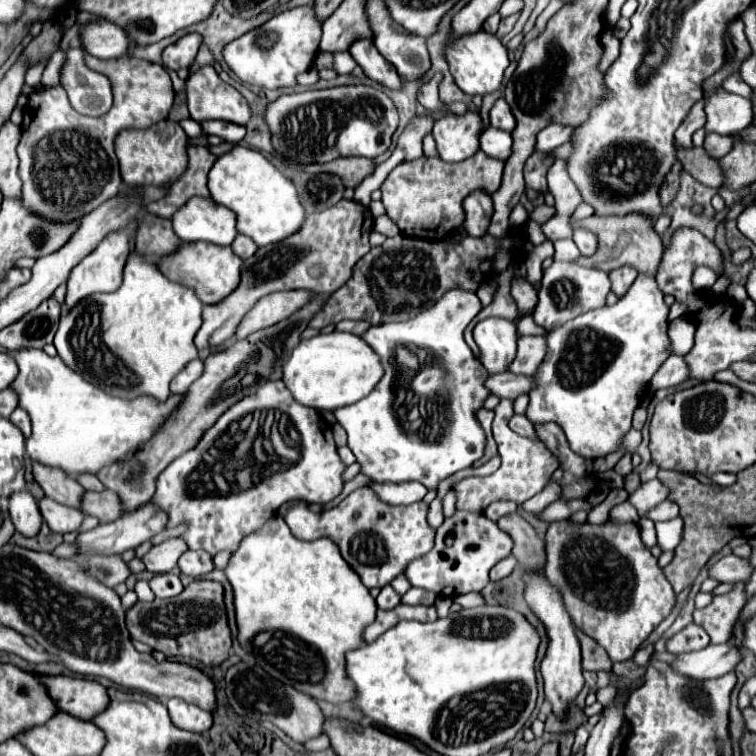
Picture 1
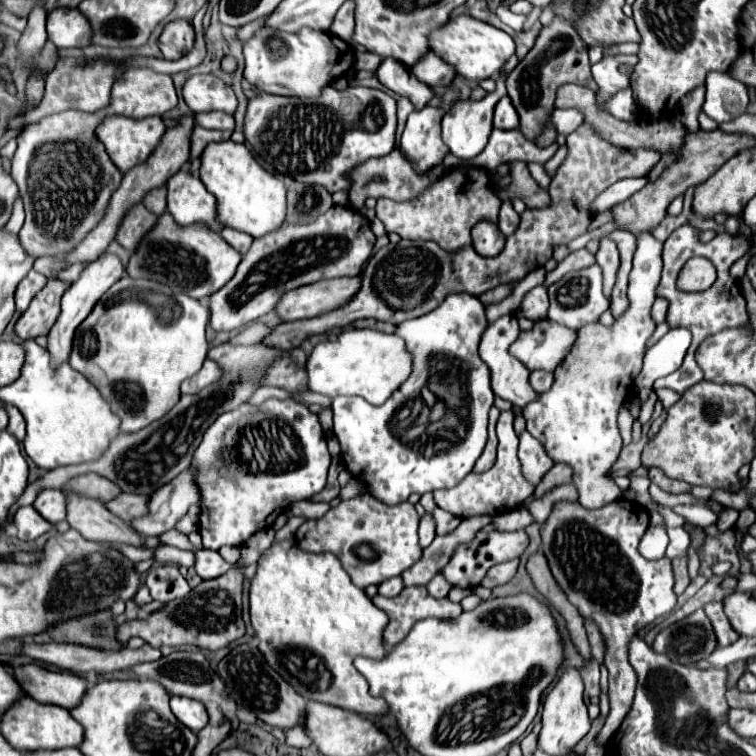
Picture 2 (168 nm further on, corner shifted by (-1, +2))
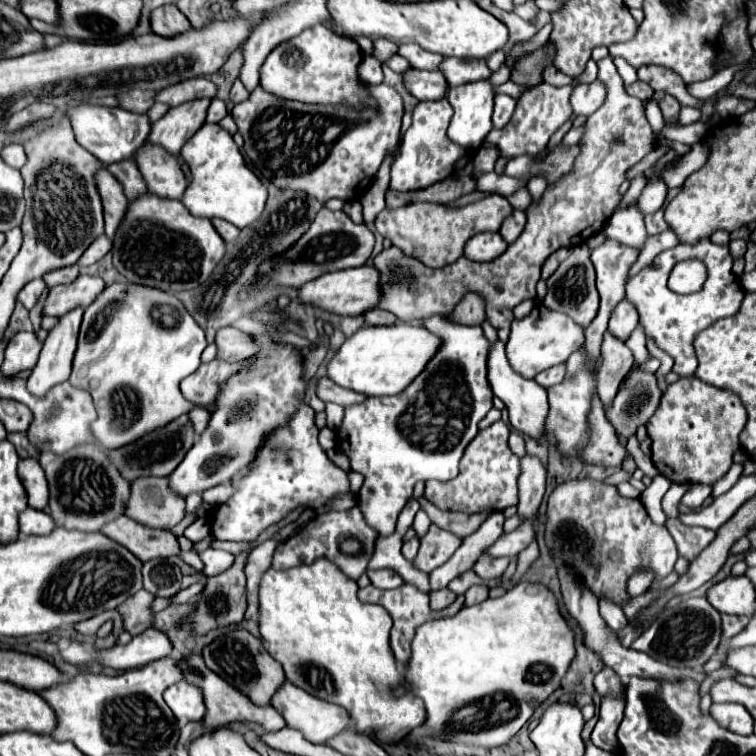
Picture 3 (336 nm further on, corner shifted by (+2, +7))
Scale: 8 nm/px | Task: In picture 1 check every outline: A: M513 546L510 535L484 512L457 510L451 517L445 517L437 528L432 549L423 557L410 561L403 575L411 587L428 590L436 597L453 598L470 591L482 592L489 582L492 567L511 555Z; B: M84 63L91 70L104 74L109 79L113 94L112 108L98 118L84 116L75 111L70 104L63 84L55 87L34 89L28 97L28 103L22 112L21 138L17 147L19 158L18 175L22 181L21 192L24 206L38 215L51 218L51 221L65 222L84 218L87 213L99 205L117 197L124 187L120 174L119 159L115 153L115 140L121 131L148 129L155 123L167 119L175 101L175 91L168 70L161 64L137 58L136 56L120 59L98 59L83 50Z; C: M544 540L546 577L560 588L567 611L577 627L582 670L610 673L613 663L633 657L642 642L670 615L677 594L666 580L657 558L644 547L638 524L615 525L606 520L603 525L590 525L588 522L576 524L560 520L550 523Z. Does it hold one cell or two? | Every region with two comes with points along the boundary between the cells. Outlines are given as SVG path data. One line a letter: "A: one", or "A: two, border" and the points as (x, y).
A: one
B: one
C: two, border (577, 630), (579, 629), (594, 640), (613, 662)

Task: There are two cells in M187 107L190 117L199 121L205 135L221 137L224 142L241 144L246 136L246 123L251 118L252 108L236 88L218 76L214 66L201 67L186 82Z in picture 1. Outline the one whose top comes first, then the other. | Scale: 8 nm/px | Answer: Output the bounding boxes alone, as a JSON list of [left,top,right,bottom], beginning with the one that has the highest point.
[[186,66,252,126],[201,121,247,144]]

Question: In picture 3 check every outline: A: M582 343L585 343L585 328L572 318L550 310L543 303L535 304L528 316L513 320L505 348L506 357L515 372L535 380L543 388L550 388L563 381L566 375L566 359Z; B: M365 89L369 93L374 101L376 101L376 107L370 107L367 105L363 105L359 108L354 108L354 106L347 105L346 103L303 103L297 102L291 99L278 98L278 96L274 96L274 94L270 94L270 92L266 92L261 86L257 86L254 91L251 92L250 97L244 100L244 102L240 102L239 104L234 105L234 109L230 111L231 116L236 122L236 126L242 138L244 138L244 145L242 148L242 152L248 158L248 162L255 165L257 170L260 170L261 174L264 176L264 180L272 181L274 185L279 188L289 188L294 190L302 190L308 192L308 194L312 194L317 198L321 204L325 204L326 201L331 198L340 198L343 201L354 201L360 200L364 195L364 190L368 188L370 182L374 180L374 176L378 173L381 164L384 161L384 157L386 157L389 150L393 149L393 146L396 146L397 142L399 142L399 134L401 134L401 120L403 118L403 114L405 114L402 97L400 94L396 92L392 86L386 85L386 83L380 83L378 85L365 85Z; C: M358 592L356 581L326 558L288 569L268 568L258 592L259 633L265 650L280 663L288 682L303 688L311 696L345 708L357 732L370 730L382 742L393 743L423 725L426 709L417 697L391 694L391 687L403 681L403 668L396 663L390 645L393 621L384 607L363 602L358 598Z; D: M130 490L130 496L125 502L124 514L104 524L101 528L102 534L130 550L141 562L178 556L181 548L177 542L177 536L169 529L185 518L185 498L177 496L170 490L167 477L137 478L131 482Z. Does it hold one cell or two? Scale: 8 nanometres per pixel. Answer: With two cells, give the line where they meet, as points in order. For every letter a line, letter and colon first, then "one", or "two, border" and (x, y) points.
A: two, border (564, 363), (557, 363), (543, 369), (533, 379)
B: one
C: one
D: two, border (124, 515), (150, 527), (166, 528), (168, 530)

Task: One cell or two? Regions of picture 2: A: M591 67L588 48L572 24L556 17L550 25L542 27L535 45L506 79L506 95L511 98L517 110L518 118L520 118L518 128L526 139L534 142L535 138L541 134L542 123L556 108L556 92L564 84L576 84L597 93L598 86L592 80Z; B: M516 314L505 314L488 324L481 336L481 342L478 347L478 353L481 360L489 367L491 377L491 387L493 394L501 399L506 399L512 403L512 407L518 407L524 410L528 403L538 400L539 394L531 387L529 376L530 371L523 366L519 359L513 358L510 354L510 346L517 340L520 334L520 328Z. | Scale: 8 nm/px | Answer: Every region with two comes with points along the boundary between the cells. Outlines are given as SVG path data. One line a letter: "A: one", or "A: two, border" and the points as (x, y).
A: one
B: one

